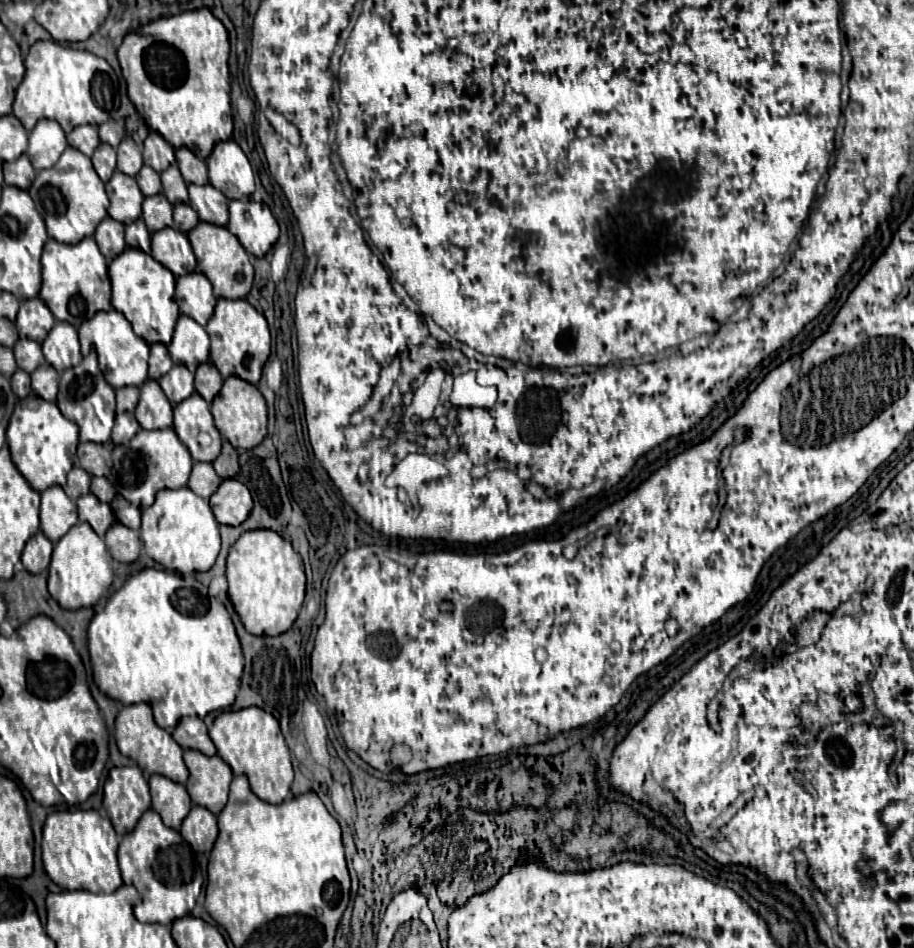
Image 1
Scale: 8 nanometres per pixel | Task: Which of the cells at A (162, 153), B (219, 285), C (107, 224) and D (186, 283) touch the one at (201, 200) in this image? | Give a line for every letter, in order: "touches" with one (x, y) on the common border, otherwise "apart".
A: apart
B: touches (213, 224)
C: apart
D: apart

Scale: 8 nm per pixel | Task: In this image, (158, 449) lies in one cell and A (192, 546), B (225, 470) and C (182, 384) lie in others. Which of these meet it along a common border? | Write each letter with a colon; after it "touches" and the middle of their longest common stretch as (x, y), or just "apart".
A: touches (161, 490)
B: apart
C: apart

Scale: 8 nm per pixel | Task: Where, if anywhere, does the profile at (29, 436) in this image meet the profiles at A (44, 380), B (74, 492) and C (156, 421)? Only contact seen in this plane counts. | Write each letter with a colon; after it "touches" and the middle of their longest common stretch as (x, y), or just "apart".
A: touches (43, 398)
B: touches (67, 474)
C: apart

